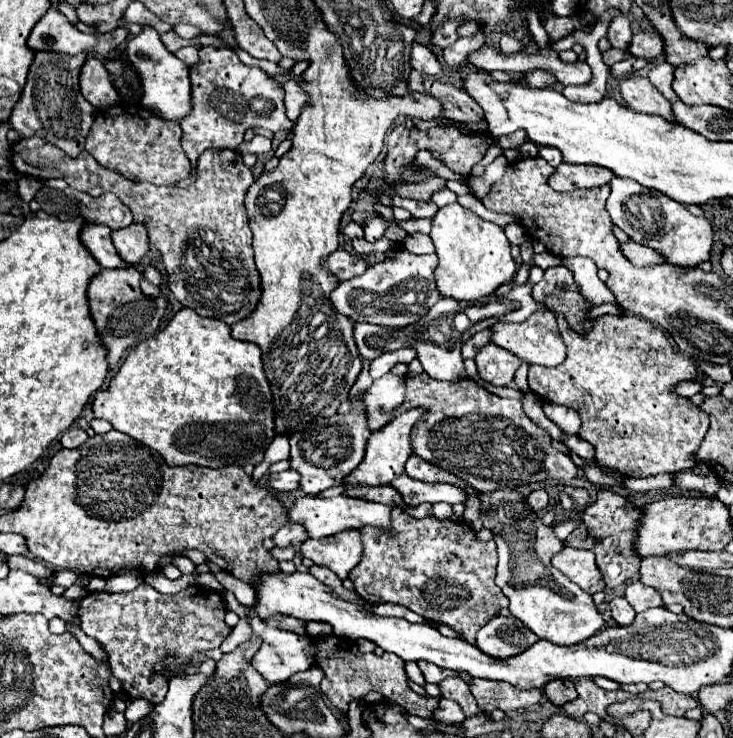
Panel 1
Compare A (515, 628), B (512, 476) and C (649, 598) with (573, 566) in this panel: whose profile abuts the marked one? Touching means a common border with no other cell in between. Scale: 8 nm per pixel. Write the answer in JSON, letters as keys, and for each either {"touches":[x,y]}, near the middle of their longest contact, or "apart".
{"A":"apart","B":"apart","C":"apart"}

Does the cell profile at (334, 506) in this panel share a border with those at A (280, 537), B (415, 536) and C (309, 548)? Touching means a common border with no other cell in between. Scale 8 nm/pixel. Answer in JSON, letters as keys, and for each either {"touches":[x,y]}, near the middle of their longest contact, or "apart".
{"A":{"touches":[301,525]},"B":{"touches":[380,527]},"C":{"touches":[334,534]}}

